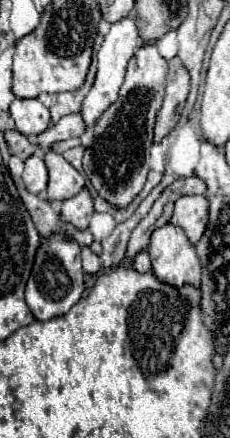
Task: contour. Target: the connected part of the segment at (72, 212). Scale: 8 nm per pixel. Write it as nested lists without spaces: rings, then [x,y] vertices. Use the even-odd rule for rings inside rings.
[[[84,188],[82,192],[78,192],[74,198],[68,198],[68,200],[62,202],[60,218],[62,218],[64,222],[72,224],[72,226],[78,228],[78,230],[88,228],[90,214],[94,214],[94,208],[92,208],[90,192],[88,192],[86,188]]]

